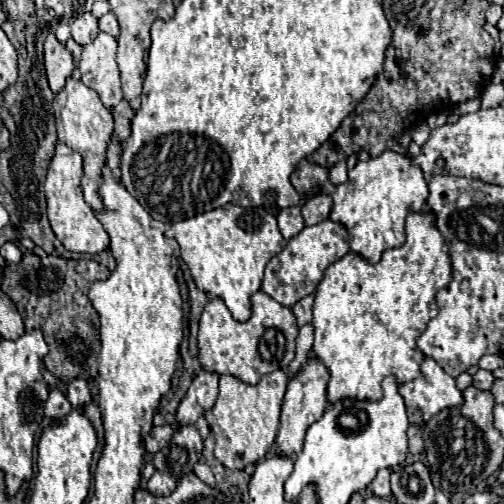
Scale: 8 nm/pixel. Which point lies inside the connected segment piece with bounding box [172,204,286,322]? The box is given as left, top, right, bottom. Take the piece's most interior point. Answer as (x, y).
(226, 250)

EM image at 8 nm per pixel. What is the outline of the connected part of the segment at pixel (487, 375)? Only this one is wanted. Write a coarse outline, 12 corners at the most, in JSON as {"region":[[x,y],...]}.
{"region":[[488,370],[474,374],[478,390],[490,390],[494,376]]}

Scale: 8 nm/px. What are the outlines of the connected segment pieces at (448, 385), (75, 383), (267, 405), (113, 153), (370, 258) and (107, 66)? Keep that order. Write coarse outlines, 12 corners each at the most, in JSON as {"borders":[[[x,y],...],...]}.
{"borders":[[[432,358],[422,376],[402,384],[408,420],[422,428],[462,392]],[[84,378],[68,382],[68,400],[82,408],[92,400]],[[220,376],[204,412],[230,470],[266,458],[288,378]],[[120,142],[108,144],[108,166],[120,180]],[[408,156],[358,162],[330,220],[376,264],[405,242],[428,184]],[[100,32],[78,64],[106,108],[124,96],[116,38]]]}

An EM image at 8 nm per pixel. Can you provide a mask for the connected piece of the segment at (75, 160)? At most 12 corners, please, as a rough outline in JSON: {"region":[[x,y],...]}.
{"region":[[58,142],[44,192],[70,252],[98,254],[108,232],[82,198],[82,156]]}

